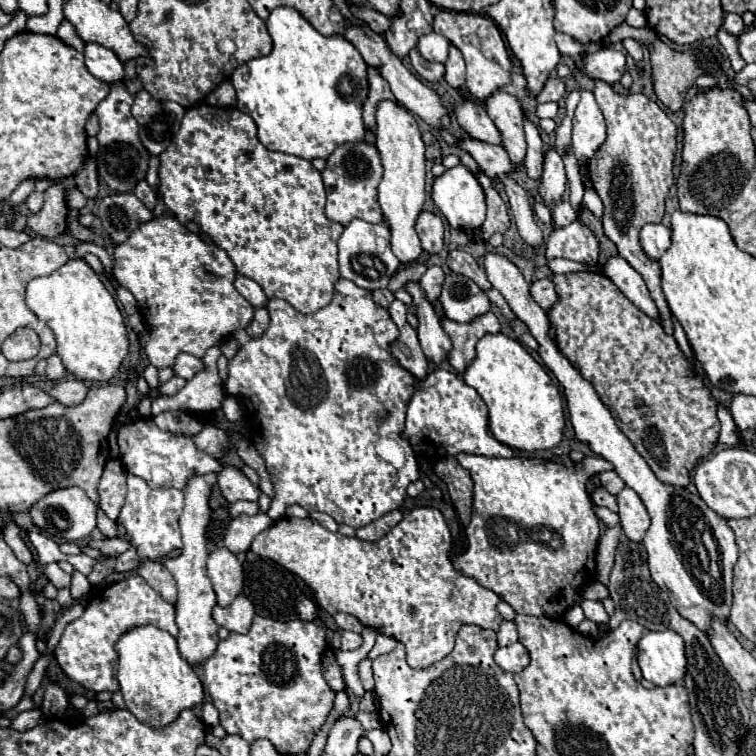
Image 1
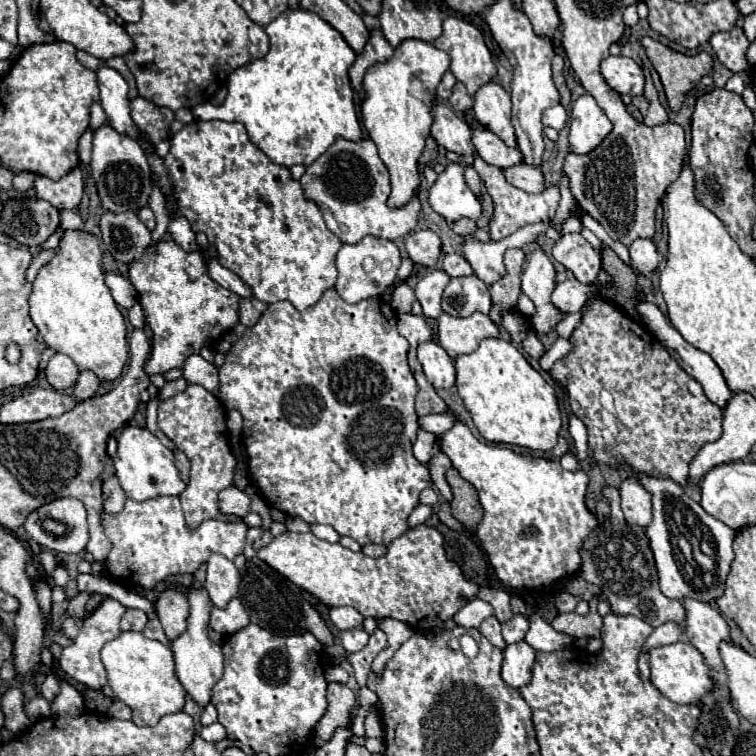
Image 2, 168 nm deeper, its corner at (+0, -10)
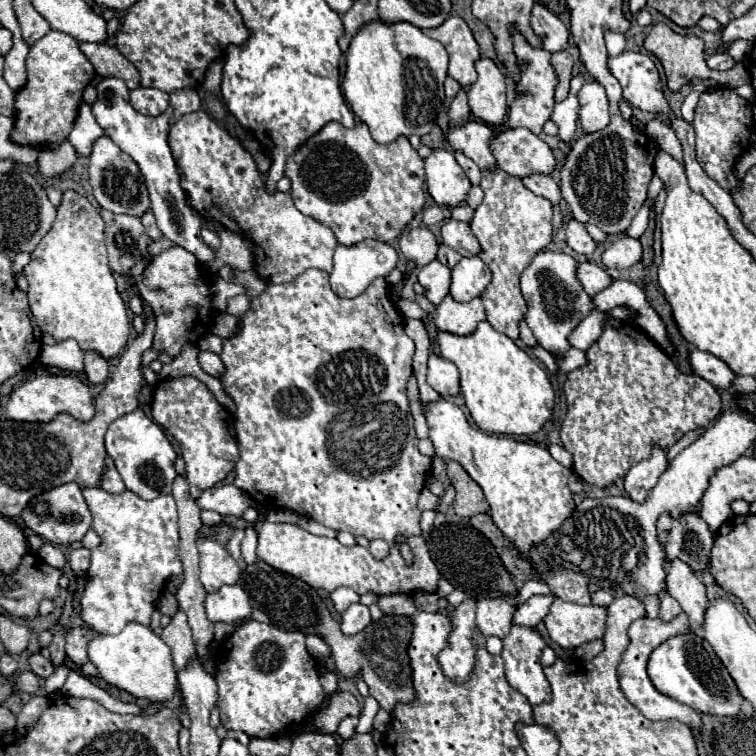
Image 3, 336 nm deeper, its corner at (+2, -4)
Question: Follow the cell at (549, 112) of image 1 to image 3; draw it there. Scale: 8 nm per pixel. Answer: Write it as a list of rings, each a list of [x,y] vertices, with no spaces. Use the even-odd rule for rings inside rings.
[[[582,74],[572,76],[570,80],[570,92],[566,96],[564,102],[554,106],[554,114],[552,120],[558,124],[560,128],[560,140],[562,142],[572,142],[574,134],[576,134],[576,120],[578,120],[578,92],[580,92],[580,82],[576,82],[576,78],[584,78]]]

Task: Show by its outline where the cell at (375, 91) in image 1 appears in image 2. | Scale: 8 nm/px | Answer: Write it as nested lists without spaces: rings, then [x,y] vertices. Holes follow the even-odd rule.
[[[372,32],[362,54],[358,54],[356,62],[350,68],[350,82],[358,94],[362,94],[362,78],[366,76],[366,70],[370,70],[370,66],[374,66],[374,62],[386,62],[386,58],[390,58],[390,54],[394,54],[394,50],[386,42],[382,32]]]

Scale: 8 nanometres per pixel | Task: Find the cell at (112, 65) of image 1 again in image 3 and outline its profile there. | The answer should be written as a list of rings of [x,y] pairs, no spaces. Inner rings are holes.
[[[104,78],[96,86],[96,90],[98,90],[98,98],[92,104],[92,114],[94,114],[96,122],[100,124],[100,128],[104,130],[104,134],[138,164],[138,168],[146,180],[146,188],[148,188],[148,194],[152,200],[152,212],[156,216],[156,224],[158,224],[160,232],[168,240],[172,240],[176,246],[182,246],[184,250],[192,252],[200,262],[212,260],[214,250],[210,250],[200,238],[202,216],[186,204],[186,196],[180,186],[180,176],[176,170],[176,160],[168,146],[172,112],[166,110],[160,116],[138,114],[132,108],[132,104],[128,100],[128,88],[126,88],[124,80],[120,80],[120,78]]]

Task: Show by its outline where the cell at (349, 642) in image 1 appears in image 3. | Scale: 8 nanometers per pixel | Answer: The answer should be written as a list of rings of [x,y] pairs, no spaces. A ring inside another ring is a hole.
[[[356,602],[350,604],[350,608],[342,614],[342,632],[344,634],[356,634],[360,630],[364,630],[370,624],[370,610],[368,606]]]

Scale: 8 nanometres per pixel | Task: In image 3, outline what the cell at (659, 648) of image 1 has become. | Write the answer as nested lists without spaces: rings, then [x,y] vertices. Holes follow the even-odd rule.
[[[694,632],[674,636],[662,642],[648,660],[648,676],[654,688],[668,698],[674,698],[696,712],[704,712],[710,716],[740,716],[744,698],[740,696],[738,688],[734,692],[734,680],[712,650],[712,646],[696,636]]]

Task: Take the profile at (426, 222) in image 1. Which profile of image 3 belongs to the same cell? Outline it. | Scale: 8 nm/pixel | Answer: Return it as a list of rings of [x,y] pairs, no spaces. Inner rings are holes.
[[[420,226],[400,236],[400,250],[408,260],[416,262],[416,266],[422,268],[436,258],[438,242],[426,226]]]

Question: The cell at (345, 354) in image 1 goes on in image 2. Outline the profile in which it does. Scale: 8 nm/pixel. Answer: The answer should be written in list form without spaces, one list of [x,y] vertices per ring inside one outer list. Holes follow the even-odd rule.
[[[330,288],[324,292],[320,302],[306,312],[298,312],[288,300],[270,304],[268,310],[262,314],[262,318],[256,322],[256,326],[248,328],[246,334],[232,346],[232,350],[226,356],[224,366],[220,368],[220,402],[226,408],[234,408],[244,418],[244,444],[248,454],[248,474],[250,480],[260,488],[264,498],[268,500],[268,506],[282,510],[286,516],[298,516],[304,522],[320,522],[330,524],[340,536],[354,538],[360,546],[364,544],[384,544],[388,546],[392,540],[402,536],[408,526],[406,518],[408,514],[418,506],[418,494],[424,488],[432,486],[430,472],[424,464],[420,464],[412,456],[412,444],[418,434],[418,414],[414,406],[414,398],[418,392],[418,384],[408,368],[406,352],[408,352],[408,340],[398,334],[396,330],[396,314],[394,310],[376,298],[374,300],[360,300],[358,304],[348,304],[340,298],[340,294]]]

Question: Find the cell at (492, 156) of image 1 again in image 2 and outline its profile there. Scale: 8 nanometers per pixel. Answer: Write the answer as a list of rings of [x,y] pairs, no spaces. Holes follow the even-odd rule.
[[[522,162],[518,166],[502,170],[502,174],[512,186],[516,186],[524,192],[542,192],[544,190],[544,176],[542,176],[540,168],[532,168]]]

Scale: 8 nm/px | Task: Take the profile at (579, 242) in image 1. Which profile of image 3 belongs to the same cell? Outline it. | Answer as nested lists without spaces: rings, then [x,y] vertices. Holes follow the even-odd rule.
[[[570,220],[566,224],[566,236],[568,236],[568,246],[576,252],[576,254],[584,254],[590,256],[596,248],[596,242],[590,238],[590,234],[586,232],[584,224],[578,220]]]

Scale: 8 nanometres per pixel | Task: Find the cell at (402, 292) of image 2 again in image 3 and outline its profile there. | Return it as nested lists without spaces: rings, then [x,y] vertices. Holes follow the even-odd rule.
[[[398,300],[396,308],[404,318],[414,318],[414,320],[424,320],[426,318],[426,312],[412,300]]]

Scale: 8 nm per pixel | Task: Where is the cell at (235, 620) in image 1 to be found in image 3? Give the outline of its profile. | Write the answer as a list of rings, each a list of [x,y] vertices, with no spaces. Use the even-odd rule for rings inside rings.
[[[240,584],[224,586],[218,592],[208,594],[204,600],[204,608],[210,622],[236,624],[240,620],[248,622],[252,616],[250,598]]]

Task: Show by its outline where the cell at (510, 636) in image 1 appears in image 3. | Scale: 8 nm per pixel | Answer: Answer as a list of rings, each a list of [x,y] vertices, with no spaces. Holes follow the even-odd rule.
[[[536,594],[536,596],[530,596],[524,604],[520,604],[516,608],[516,614],[514,614],[514,624],[520,624],[520,626],[530,626],[534,628],[538,622],[544,620],[544,616],[550,612],[550,604],[556,596],[554,594]]]

